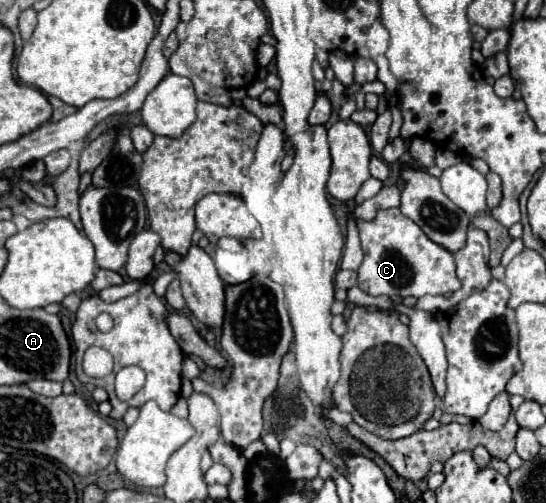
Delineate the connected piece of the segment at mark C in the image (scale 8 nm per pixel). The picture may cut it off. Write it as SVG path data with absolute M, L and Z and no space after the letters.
M398 208L380 210L376 220L364 222L356 220L364 250L364 262L358 270L358 288L372 296L426 296L426 294L452 294L460 290L460 280L456 276L454 254L444 246L432 242L418 224L404 216Z

